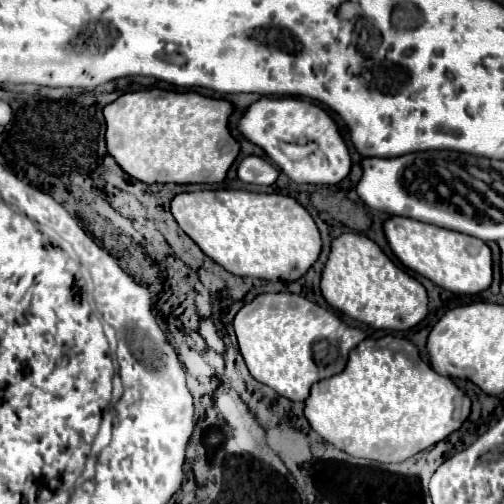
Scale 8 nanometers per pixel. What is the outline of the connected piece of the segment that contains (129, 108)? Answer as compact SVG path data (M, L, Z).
M161 88L127 92L103 108L107 122L107 152L135 180L149 184L219 184L239 154L239 144L227 128L233 106L227 100L207 98L197 92L169 92Z

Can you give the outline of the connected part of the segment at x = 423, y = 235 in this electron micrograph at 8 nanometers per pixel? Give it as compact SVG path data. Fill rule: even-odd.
M401 216L389 218L383 228L387 242L393 254L399 258L399 262L405 268L429 278L437 286L451 290L455 294L479 294L491 286L493 280L491 250L483 240L475 236L467 236L463 232L453 232L441 226L433 226Z

